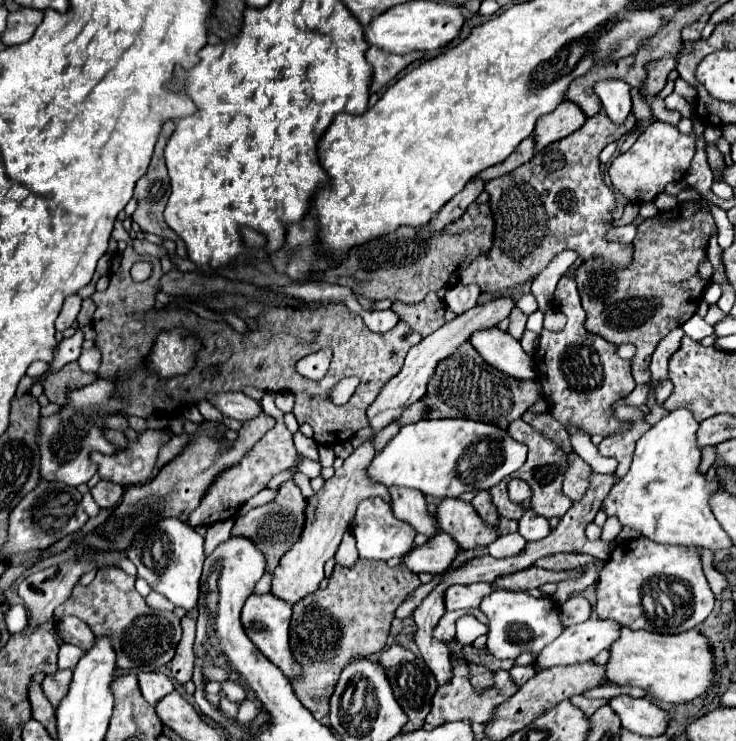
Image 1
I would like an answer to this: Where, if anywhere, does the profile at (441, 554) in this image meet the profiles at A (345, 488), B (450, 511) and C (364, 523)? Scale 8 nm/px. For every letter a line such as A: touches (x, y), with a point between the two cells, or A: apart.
A: apart
B: touches (451, 537)
C: touches (409, 552)

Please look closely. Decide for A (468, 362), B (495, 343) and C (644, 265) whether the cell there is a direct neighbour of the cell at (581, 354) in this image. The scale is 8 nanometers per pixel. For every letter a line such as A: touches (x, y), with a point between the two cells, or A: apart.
A: touches (540, 386)
B: touches (535, 366)
C: touches (586, 316)

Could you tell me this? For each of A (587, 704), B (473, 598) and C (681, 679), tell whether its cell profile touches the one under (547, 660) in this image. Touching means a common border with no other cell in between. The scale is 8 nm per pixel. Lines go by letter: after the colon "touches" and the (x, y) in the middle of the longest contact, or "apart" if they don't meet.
A: apart
B: apart
C: touches (617, 638)

